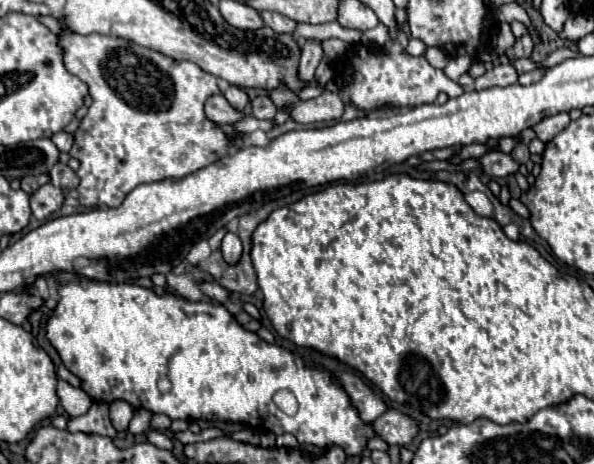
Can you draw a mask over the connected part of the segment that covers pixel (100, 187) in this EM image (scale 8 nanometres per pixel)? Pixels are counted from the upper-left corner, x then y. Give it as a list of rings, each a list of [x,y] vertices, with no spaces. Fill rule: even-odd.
[[[59,18],[61,34],[57,44],[63,52],[65,68],[79,76],[87,86],[93,98],[87,116],[81,120],[71,156],[81,162],[77,176],[81,184],[75,190],[65,190],[65,196],[75,196],[87,208],[101,206],[119,206],[125,200],[125,194],[139,184],[155,182],[157,178],[173,178],[193,174],[201,166],[213,164],[217,158],[229,154],[229,142],[225,134],[205,116],[205,100],[211,94],[219,92],[217,80],[211,74],[205,74],[193,62],[177,62],[161,52],[137,46],[125,38],[113,38],[105,34],[77,34],[65,26],[65,20]]]

